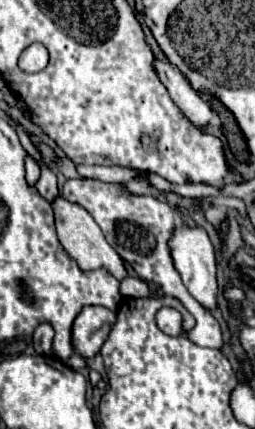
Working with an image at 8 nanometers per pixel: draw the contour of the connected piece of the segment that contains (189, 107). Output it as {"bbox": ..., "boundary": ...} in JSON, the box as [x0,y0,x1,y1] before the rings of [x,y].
{"bbox":[154,58,212,130],"boundary":[[[156,58],[154,66],[158,70],[162,84],[168,88],[172,100],[186,114],[186,118],[196,128],[206,130],[206,126],[210,124],[210,118],[212,118],[210,104],[200,98],[200,94],[190,86],[190,82],[182,76],[182,72],[176,66],[172,66],[170,62],[162,62],[160,58]]]}

